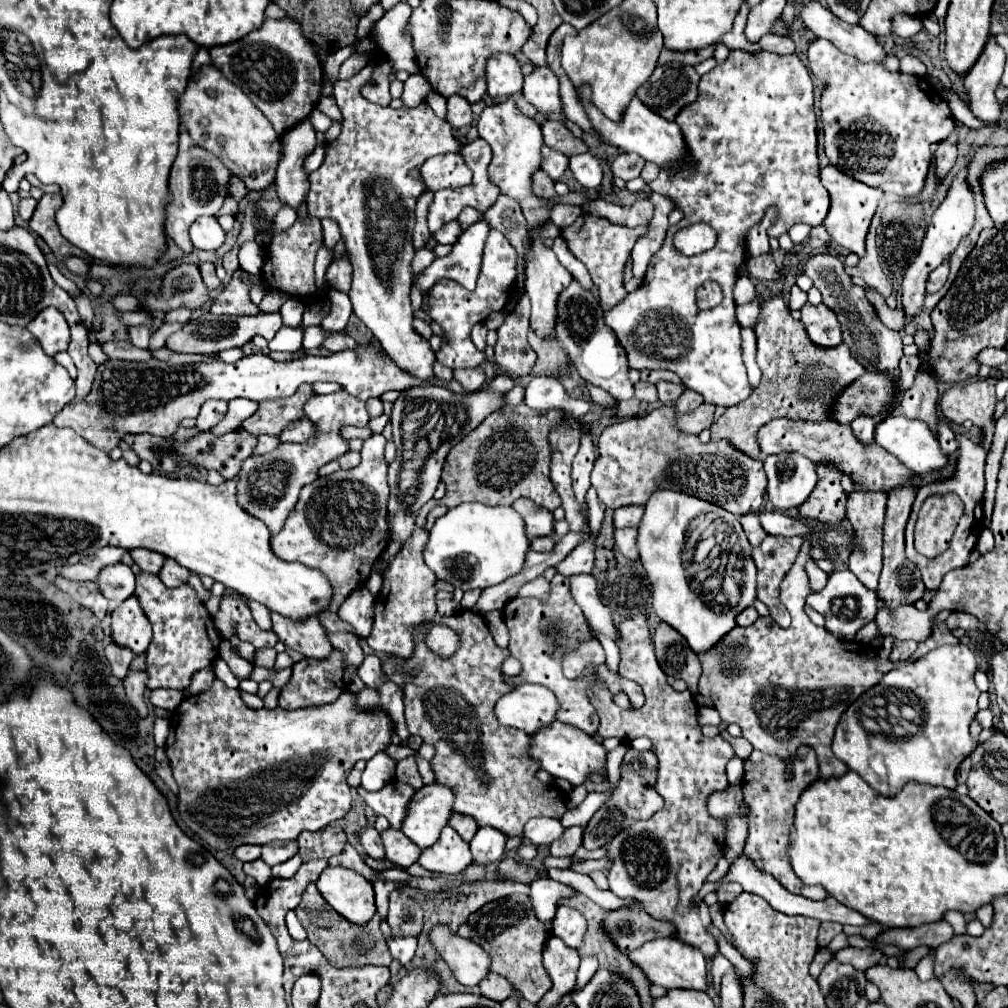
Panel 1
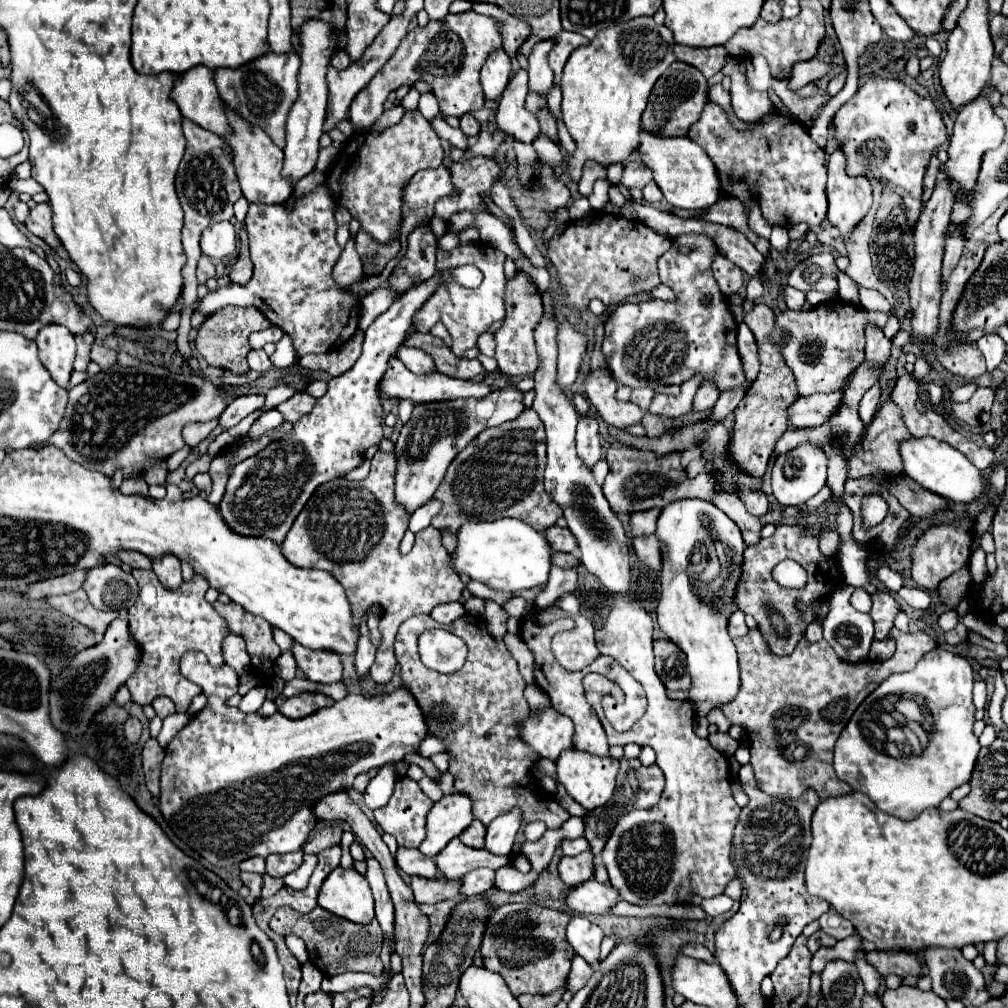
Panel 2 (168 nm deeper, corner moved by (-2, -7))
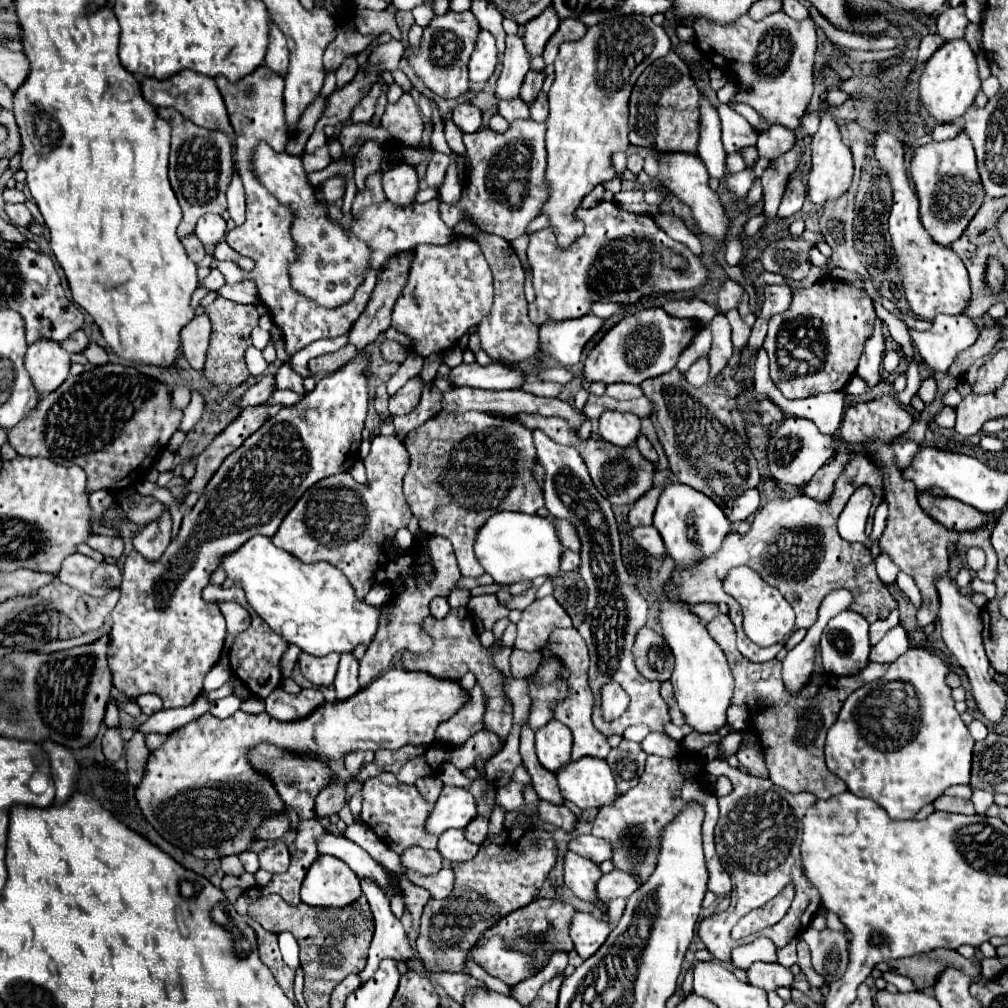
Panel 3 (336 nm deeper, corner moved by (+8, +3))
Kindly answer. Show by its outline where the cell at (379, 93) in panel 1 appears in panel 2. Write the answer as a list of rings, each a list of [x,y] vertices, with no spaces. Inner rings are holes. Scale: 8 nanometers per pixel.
[[[469,10],[463,14],[447,14],[445,20],[439,22],[429,22],[425,28],[415,28],[411,30],[395,50],[395,54],[387,60],[387,64],[373,76],[373,80],[353,98],[353,104],[349,108],[349,118],[361,118],[361,124],[365,124],[365,130],[371,128],[371,124],[383,114],[383,102],[387,100],[389,92],[401,88],[401,86],[413,86],[417,80],[427,82],[433,88],[433,94],[439,102],[439,108],[443,110],[445,116],[457,116],[461,118],[467,112],[483,108],[485,96],[479,84],[479,70],[487,56],[495,50],[501,48],[501,36],[497,32],[497,22],[489,20],[487,16],[477,16],[477,12]]]

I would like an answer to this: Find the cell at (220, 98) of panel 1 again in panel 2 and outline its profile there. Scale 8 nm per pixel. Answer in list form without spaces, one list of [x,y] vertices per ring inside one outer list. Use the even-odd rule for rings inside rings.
[[[227,108],[229,124],[233,128],[233,134],[225,138],[225,142],[233,150],[233,162],[237,170],[237,178],[243,190],[243,196],[249,202],[263,202],[263,204],[283,204],[293,194],[293,182],[281,174],[283,168],[283,150],[277,148],[261,128],[249,128],[241,116],[237,116],[233,110]]]

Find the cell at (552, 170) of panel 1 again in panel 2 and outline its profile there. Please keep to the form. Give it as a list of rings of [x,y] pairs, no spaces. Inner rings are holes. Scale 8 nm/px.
[[[539,132],[539,136],[533,140],[533,148],[535,148],[535,152],[539,154],[539,158],[541,158],[545,164],[549,164],[551,168],[557,170],[557,168],[563,164],[563,154],[561,154],[559,146],[557,146],[547,134]]]

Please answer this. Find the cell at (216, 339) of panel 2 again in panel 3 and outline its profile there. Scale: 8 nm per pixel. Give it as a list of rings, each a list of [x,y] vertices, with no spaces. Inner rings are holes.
[[[217,296],[215,302],[205,308],[205,314],[209,316],[211,326],[213,326],[211,342],[207,350],[207,362],[205,362],[205,376],[215,386],[219,386],[221,392],[227,392],[229,388],[241,384],[249,376],[249,370],[243,360],[243,352],[251,344],[249,334],[259,322],[259,312],[255,304],[237,304],[223,296]]]

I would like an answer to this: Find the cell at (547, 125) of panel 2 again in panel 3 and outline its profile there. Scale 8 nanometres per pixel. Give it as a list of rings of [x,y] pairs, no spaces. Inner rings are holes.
[[[529,70],[529,72],[527,72],[525,82],[523,82],[523,86],[521,86],[521,98],[523,98],[523,102],[527,102],[529,106],[533,104],[533,100],[535,100],[537,94],[541,92],[543,80],[545,80],[545,74],[543,74],[543,72],[535,72],[535,70]]]

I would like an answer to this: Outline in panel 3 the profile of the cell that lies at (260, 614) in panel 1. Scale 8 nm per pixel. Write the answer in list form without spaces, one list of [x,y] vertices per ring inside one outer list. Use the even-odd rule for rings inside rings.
[[[289,644],[289,648],[285,650],[285,654],[283,654],[283,658],[281,658],[281,674],[283,674],[283,678],[289,678],[289,674],[291,674],[291,670],[293,670],[293,666],[295,666],[295,662],[297,662],[297,656],[299,656],[299,648],[297,646],[291,646]]]

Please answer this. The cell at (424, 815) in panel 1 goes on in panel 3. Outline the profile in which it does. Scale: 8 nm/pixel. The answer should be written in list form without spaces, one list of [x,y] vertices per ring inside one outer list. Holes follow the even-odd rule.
[[[443,786],[441,796],[427,818],[427,834],[439,836],[449,828],[465,828],[475,816],[475,798],[465,788]]]

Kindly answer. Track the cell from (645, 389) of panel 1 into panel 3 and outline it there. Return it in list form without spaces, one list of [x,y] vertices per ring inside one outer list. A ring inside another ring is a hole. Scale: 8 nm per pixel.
[[[611,384],[607,386],[607,396],[615,398],[615,400],[633,400],[633,398],[639,398],[643,392],[641,392],[641,386],[637,384]]]

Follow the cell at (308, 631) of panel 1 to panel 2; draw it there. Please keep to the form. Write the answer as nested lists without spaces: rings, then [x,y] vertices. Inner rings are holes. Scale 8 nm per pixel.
[[[295,644],[293,656],[297,660],[297,666],[305,672],[305,676],[311,682],[319,684],[341,682],[343,664],[339,656],[333,656],[333,652],[309,652],[309,648],[301,648],[301,644]]]

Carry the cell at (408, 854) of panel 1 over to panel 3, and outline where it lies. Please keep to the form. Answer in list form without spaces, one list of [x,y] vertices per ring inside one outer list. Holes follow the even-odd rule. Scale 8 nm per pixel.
[[[411,846],[401,854],[403,868],[415,870],[421,874],[435,874],[443,866],[443,858],[437,850],[425,850],[421,846]]]

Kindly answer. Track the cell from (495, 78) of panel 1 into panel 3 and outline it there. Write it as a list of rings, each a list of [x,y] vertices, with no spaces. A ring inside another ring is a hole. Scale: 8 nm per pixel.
[[[481,30],[477,36],[475,50],[469,60],[469,80],[471,82],[487,82],[497,66],[497,48],[491,32]]]

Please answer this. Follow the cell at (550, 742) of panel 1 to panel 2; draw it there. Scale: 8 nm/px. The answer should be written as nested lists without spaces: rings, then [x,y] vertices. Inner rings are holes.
[[[571,748],[571,752],[563,752],[557,760],[557,780],[565,786],[567,794],[575,802],[579,802],[587,812],[593,812],[595,808],[609,802],[615,790],[617,772],[619,772],[619,760],[589,756],[589,752],[577,752],[575,748]]]

